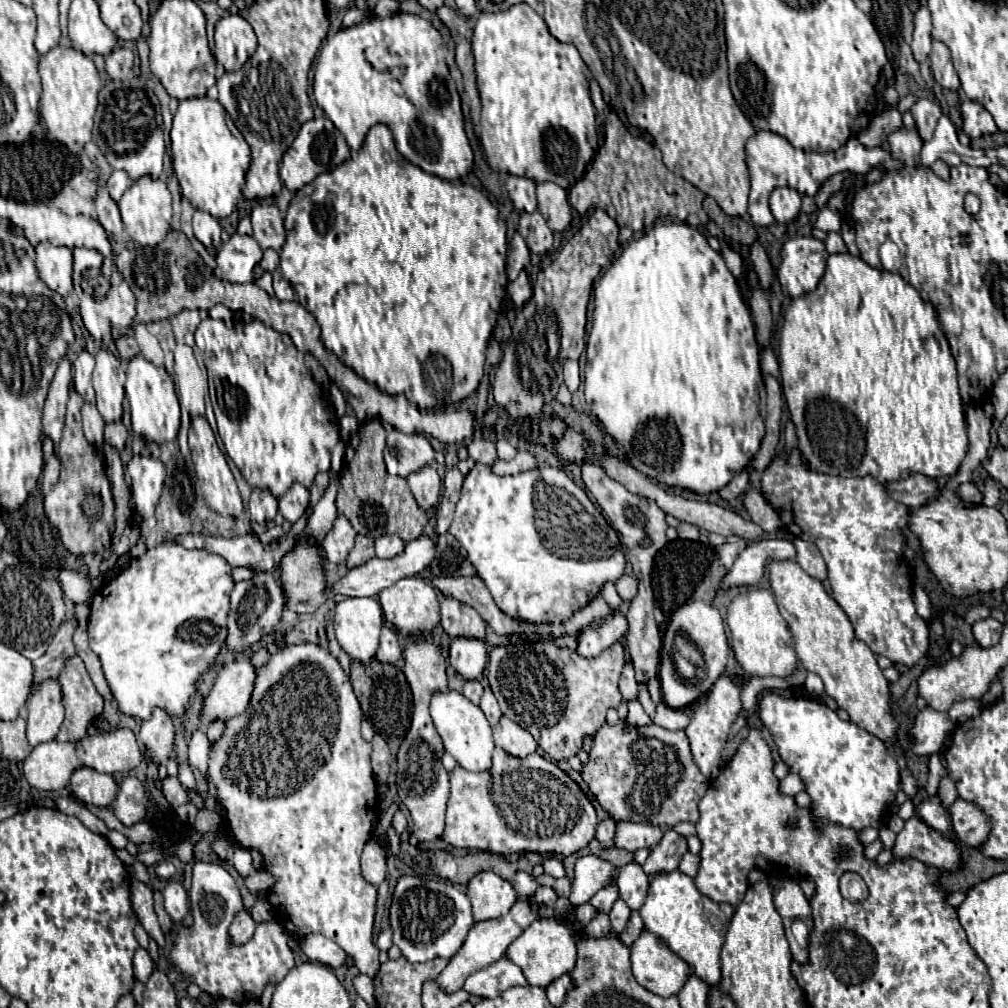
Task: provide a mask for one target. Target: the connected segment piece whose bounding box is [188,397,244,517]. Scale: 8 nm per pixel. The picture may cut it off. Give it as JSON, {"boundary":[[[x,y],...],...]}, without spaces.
{"boundary":[[[204,397],[204,415],[191,415],[190,431],[188,431],[188,445],[190,445],[190,453],[192,453],[192,461],[194,461],[194,489],[202,491],[203,500],[208,503],[208,507],[220,515],[228,515],[228,517],[240,517],[244,513],[242,507],[242,499],[234,481],[234,475],[226,463],[224,453],[218,449],[216,445],[216,437],[208,425],[205,417],[205,397]]]}

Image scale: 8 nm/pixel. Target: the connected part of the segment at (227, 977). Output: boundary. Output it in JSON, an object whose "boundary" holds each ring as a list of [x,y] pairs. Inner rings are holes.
{"boundary":[[[194,863],[192,867],[192,925],[174,923],[174,945],[170,951],[170,963],[204,993],[214,999],[232,999],[242,1005],[244,1001],[260,1001],[268,983],[280,983],[284,975],[294,967],[294,953],[288,947],[288,933],[276,921],[258,923],[254,937],[244,945],[230,943],[228,927],[234,915],[242,909],[242,897],[236,881],[230,873],[212,863]]]}

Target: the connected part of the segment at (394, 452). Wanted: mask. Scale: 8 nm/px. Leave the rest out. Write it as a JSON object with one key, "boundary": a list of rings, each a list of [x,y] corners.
{"boundary":[[[388,429],[384,463],[390,475],[408,477],[410,473],[428,465],[432,459],[434,459],[434,449],[424,435],[414,433],[400,439],[400,433],[396,429]]]}

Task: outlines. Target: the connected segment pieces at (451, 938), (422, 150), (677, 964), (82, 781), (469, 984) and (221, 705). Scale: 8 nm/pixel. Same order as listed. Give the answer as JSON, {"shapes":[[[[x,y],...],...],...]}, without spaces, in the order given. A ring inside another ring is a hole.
{"shapes":[[[[414,875],[398,879],[390,907],[390,923],[394,929],[394,943],[410,963],[424,963],[436,957],[450,959],[460,951],[468,931],[474,925],[472,905],[466,893],[456,889],[446,879],[424,881]],[[410,957],[418,959],[410,959]]],[[[396,13],[392,17],[372,17],[358,25],[344,27],[330,35],[314,69],[314,99],[336,129],[346,137],[352,151],[358,151],[368,129],[384,123],[392,129],[398,151],[426,173],[454,181],[472,169],[472,147],[464,129],[464,115],[460,109],[460,95],[450,81],[448,65],[444,61],[446,47],[440,33],[430,21],[420,15]]],[[[646,929],[632,943],[630,961],[636,981],[660,997],[676,995],[692,971],[684,959]]],[[[84,765],[72,773],[70,789],[84,803],[92,803],[100,807],[110,805],[118,793],[118,785],[112,775],[98,773],[96,769],[90,769]]],[[[502,957],[496,963],[472,973],[466,979],[464,989],[470,995],[478,995],[478,997],[498,997],[500,993],[504,993],[514,985],[526,987],[528,981],[524,979],[520,967],[516,967],[516,963],[512,963],[508,957]]],[[[234,659],[232,663],[226,663],[208,697],[204,697],[204,705],[200,709],[200,721],[204,725],[214,723],[220,719],[226,723],[228,719],[240,715],[250,701],[252,685],[254,685],[256,669],[246,659]]]]}

